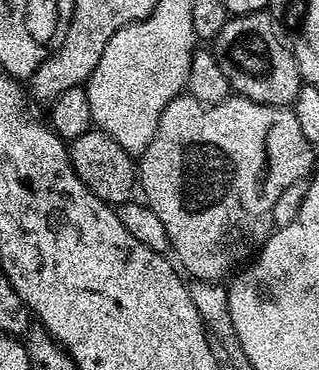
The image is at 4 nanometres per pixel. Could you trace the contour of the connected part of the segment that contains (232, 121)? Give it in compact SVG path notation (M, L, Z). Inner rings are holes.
M179 95L174 97L172 103L168 103L168 107L164 107L164 111L160 115L160 123L157 125L157 130L154 132L154 138L148 143L148 147L140 155L138 161L138 183L140 191L144 193L143 198L149 208L156 212L158 222L162 225L163 234L170 241L180 263L179 266L190 274L193 280L198 281L213 281L219 282L223 280L222 277L226 276L236 265L241 266L246 260L249 260L263 245L266 244L267 238L273 232L273 221L271 219L271 211L258 211L258 199L256 199L256 187L258 187L258 181L252 179L252 181L246 181L246 169L254 167L256 171L256 165L260 167L263 163L260 159L260 139L264 131L258 131L258 129L264 129L266 127L266 119L268 117L268 111L262 111L262 105L256 103L254 100L249 100L246 97L240 97L237 95L231 95L225 100L221 101L218 105L202 105L195 97L189 95Z

